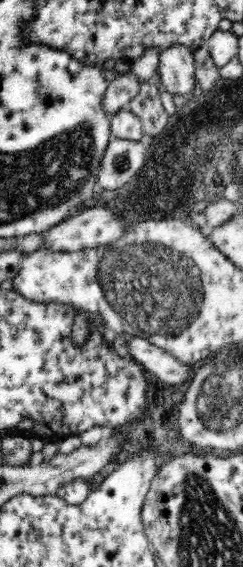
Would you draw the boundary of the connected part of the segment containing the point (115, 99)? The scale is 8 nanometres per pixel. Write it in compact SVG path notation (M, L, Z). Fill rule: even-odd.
M133 70L115 75L103 97L103 110L109 117L119 110L128 108L129 101L133 101L141 91L142 82Z

